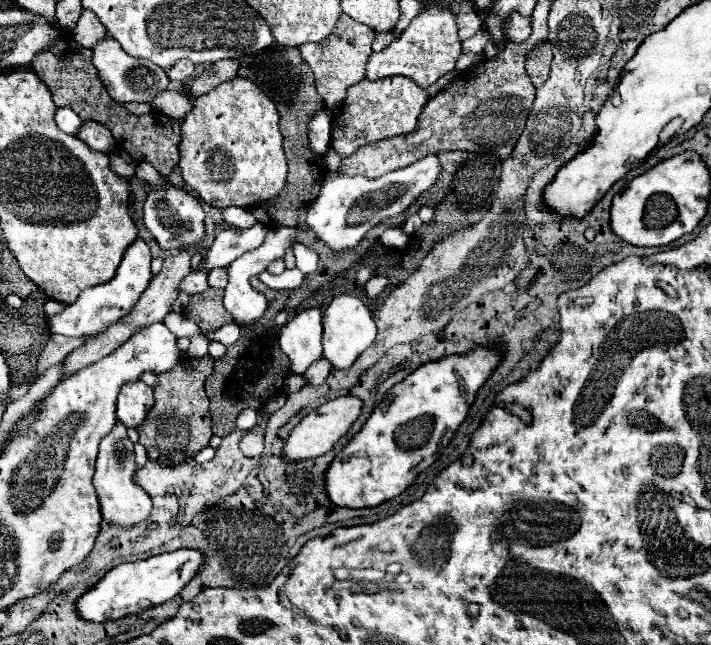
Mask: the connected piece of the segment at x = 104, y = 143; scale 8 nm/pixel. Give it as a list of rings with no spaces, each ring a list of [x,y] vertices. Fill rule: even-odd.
[[[83,122],[77,132],[77,138],[85,144],[91,144],[91,148],[99,152],[111,152],[115,146],[111,132],[99,122]]]

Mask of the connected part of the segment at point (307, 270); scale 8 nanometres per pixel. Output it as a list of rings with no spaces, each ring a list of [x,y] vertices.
[[[301,242],[295,244],[295,266],[303,272],[303,274],[311,274],[317,268],[317,252]]]

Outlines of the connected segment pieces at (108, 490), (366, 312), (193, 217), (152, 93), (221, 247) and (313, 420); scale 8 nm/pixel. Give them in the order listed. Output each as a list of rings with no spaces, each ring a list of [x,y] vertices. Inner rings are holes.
[[[115,424],[115,428],[101,440],[99,444],[99,456],[97,456],[97,470],[93,476],[93,486],[97,488],[99,502],[101,502],[101,514],[107,524],[119,524],[119,526],[137,526],[143,522],[151,512],[151,498],[143,488],[139,488],[133,482],[135,476],[135,452],[133,442],[127,436],[127,428],[123,424]]]
[[[341,294],[329,304],[323,316],[323,356],[333,364],[333,368],[347,370],[355,358],[373,344],[375,334],[377,328],[371,310],[363,304],[363,300],[351,294]]]
[[[139,164],[137,170],[135,170],[135,176],[141,182],[151,182],[155,186],[155,190],[151,190],[147,200],[145,200],[143,222],[145,222],[145,228],[155,236],[159,246],[165,248],[165,250],[195,246],[205,234],[205,226],[203,226],[205,210],[203,210],[201,200],[191,196],[189,192],[165,182],[151,164]]]
[[[105,36],[103,40],[99,40],[99,44],[95,44],[93,50],[93,58],[91,62],[95,64],[99,78],[103,80],[103,86],[107,88],[109,96],[119,102],[151,102],[159,92],[167,90],[169,86],[169,76],[165,74],[163,68],[159,68],[157,64],[153,64],[151,60],[145,58],[133,58],[129,56],[119,42],[115,42],[115,38]]]
[[[259,222],[247,230],[241,230],[239,234],[231,228],[221,230],[215,236],[211,248],[205,252],[205,260],[199,262],[197,272],[211,272],[213,268],[221,268],[221,266],[231,264],[243,252],[259,248],[265,240],[265,234],[267,234],[267,228]]]
[[[341,396],[335,400],[329,400],[325,404],[321,404],[319,408],[315,408],[313,412],[309,412],[289,434],[289,438],[283,444],[283,452],[281,458],[287,462],[299,462],[299,460],[309,460],[309,458],[317,458],[323,456],[325,452],[329,452],[333,448],[333,444],[349,430],[349,426],[357,420],[357,416],[361,414],[361,406],[363,402],[355,396]]]

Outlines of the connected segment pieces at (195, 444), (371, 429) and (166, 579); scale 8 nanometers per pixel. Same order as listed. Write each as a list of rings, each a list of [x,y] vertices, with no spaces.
[[[211,356],[187,358],[171,368],[171,372],[157,374],[159,384],[155,386],[155,404],[143,424],[137,428],[139,442],[145,446],[149,460],[161,464],[179,464],[193,458],[195,452],[209,444],[213,432],[205,380],[213,372],[213,364],[215,360]]]
[[[477,348],[465,356],[447,356],[423,364],[407,380],[395,384],[327,468],[329,500],[343,508],[373,508],[405,492],[419,472],[429,468],[451,442],[477,390],[491,376],[499,358],[497,348]]]
[[[175,550],[171,554],[159,554],[147,560],[119,564],[77,598],[75,612],[87,622],[107,622],[145,610],[145,602],[149,606],[163,604],[183,590],[183,586],[199,572],[201,564],[203,556],[197,550]]]

